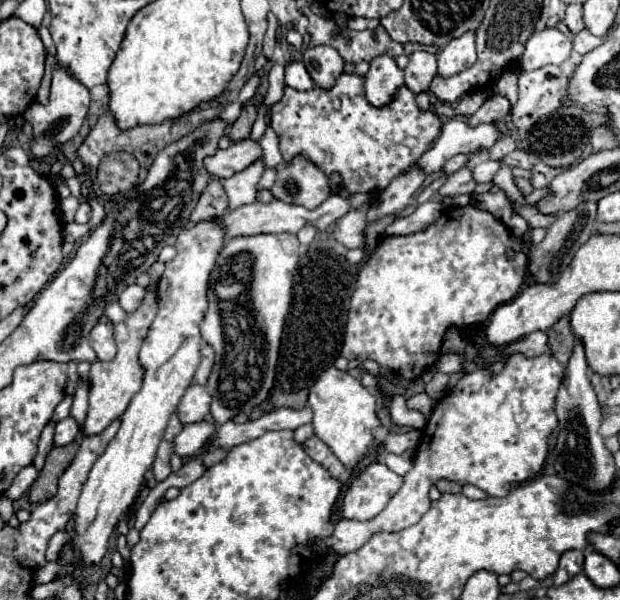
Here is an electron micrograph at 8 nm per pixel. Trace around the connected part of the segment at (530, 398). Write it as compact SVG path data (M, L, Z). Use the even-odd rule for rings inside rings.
M514 354L494 378L488 370L474 370L462 376L454 390L434 408L412 460L414 466L404 474L404 484L388 506L366 522L338 520L334 534L316 542L314 548L318 552L334 550L338 554L348 554L364 546L376 532L398 532L416 524L430 508L430 486L444 478L460 486L478 486L488 496L506 496L514 484L536 478L548 454L548 438L558 426L554 398L564 370L566 368L550 354L538 358Z

